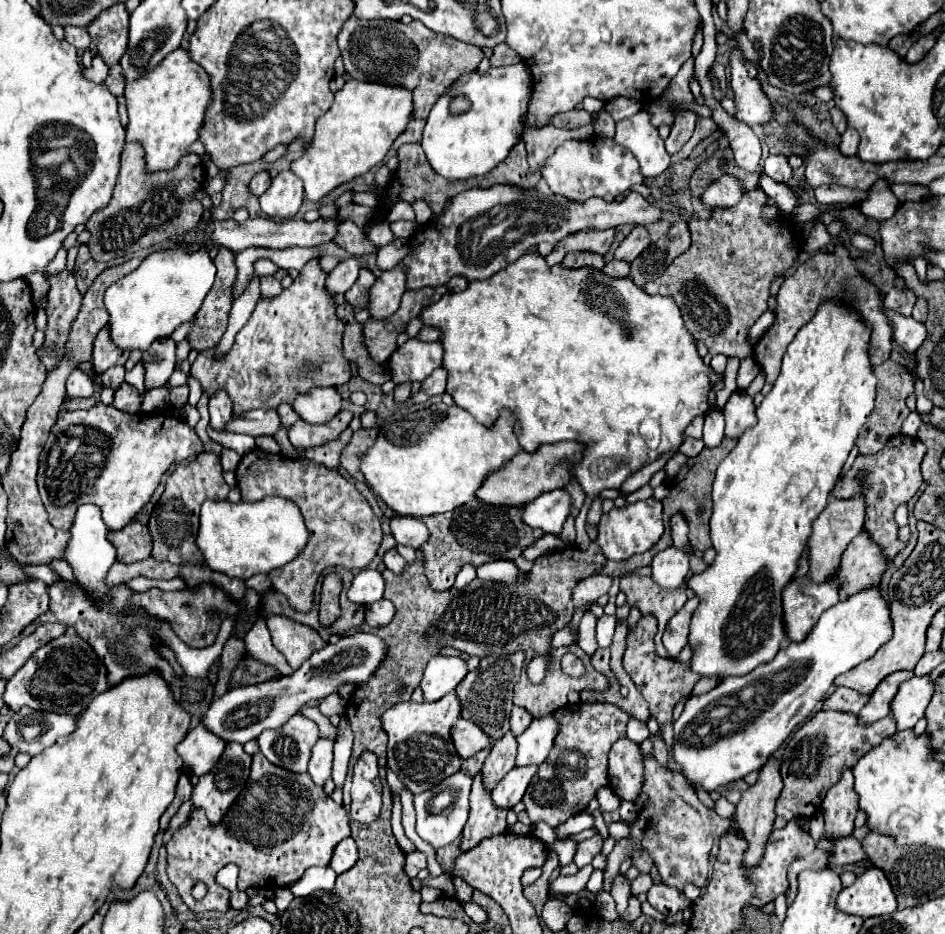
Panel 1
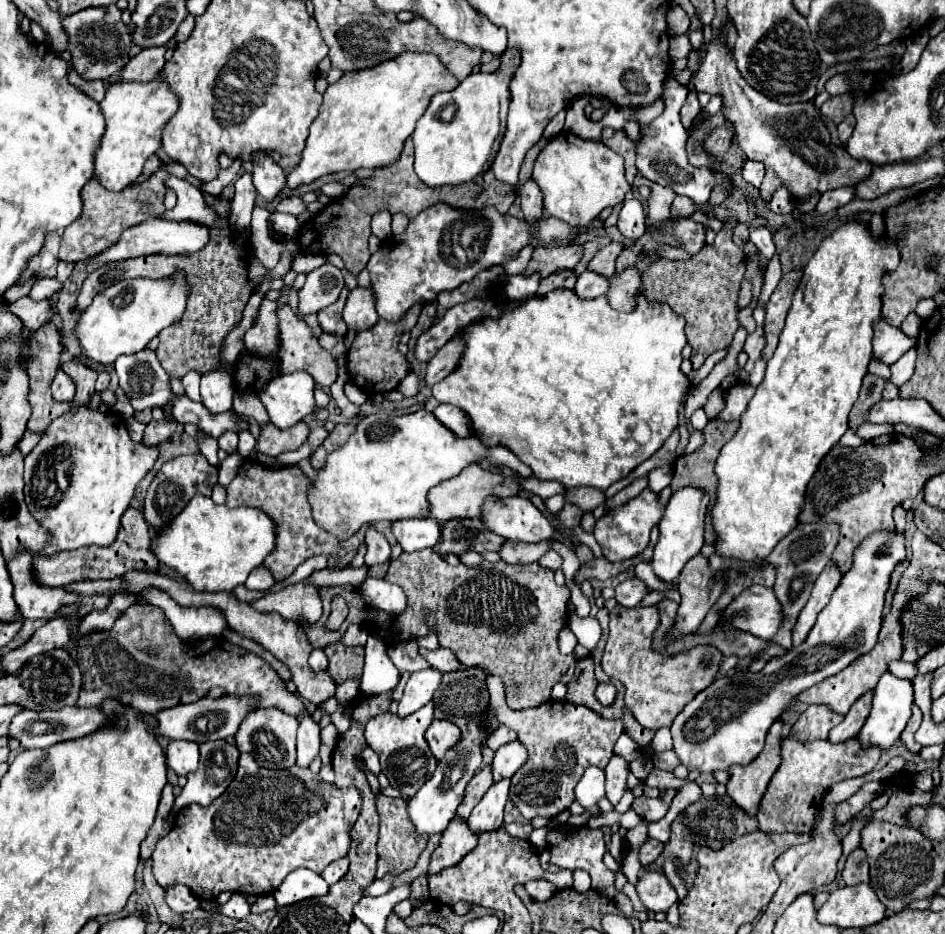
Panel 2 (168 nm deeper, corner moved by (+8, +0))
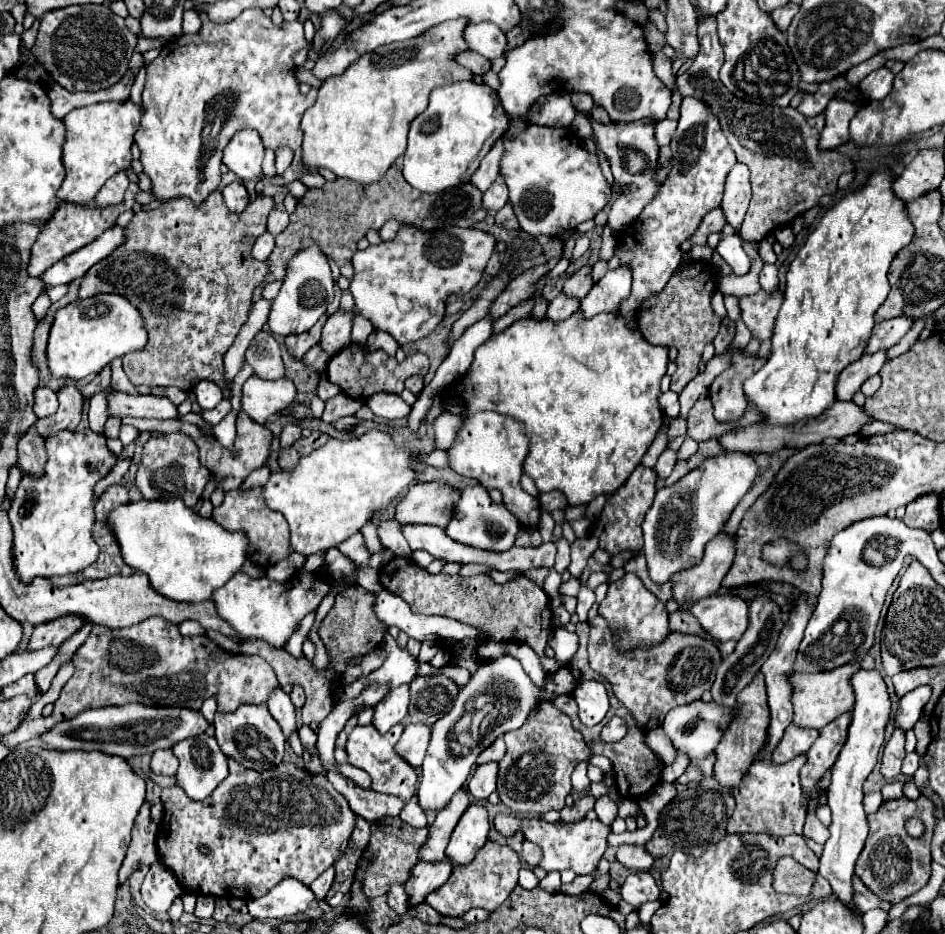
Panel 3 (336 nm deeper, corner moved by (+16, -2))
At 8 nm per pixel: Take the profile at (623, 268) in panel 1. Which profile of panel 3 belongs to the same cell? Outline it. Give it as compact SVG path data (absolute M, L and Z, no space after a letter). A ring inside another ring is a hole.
M558 295L550 305L548 305L548 311L546 311L546 319L548 321L564 321L568 319L576 309L578 309L578 301L576 299L570 299L570 297L564 297L564 295Z

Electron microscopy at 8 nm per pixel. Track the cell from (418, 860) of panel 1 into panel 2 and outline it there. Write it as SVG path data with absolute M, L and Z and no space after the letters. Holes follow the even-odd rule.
M388 873L388 877L382 877L382 879L378 879L378 881L374 881L368 889L366 889L366 895L382 895L382 893L386 893L390 887L392 887L392 883L394 883L394 879L396 879L396 873Z

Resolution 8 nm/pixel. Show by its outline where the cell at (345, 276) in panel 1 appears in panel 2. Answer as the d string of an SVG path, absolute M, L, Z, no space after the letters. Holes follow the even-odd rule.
M324 263L322 267L308 273L304 287L300 289L298 313L318 313L320 309L332 305L344 287L344 279L338 267Z

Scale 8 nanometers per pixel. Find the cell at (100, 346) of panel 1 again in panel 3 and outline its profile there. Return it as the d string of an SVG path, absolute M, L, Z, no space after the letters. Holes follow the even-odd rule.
M74 385L62 387L58 391L58 401L60 401L58 411L54 415L38 419L34 423L40 437L48 439L56 431L64 431L64 429L66 431L76 431L76 427L80 423L80 415L82 415L82 405L84 405L84 399L80 399L80 397L82 397L82 393Z

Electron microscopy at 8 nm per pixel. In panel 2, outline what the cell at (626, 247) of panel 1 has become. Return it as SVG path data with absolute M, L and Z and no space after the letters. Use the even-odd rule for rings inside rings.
M618 241L608 243L606 247L602 247L602 249L594 255L594 259L590 261L588 269L596 271L596 273L600 273L600 275L604 275L604 277L616 275L614 263L616 263L616 257L624 251L624 247L626 247L626 245L624 245L624 243L618 243Z

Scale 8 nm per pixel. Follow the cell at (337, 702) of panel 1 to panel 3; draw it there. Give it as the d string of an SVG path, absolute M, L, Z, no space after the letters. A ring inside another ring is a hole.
M303 725L299 728L298 735L305 748L310 749L315 747L317 735L308 725Z

